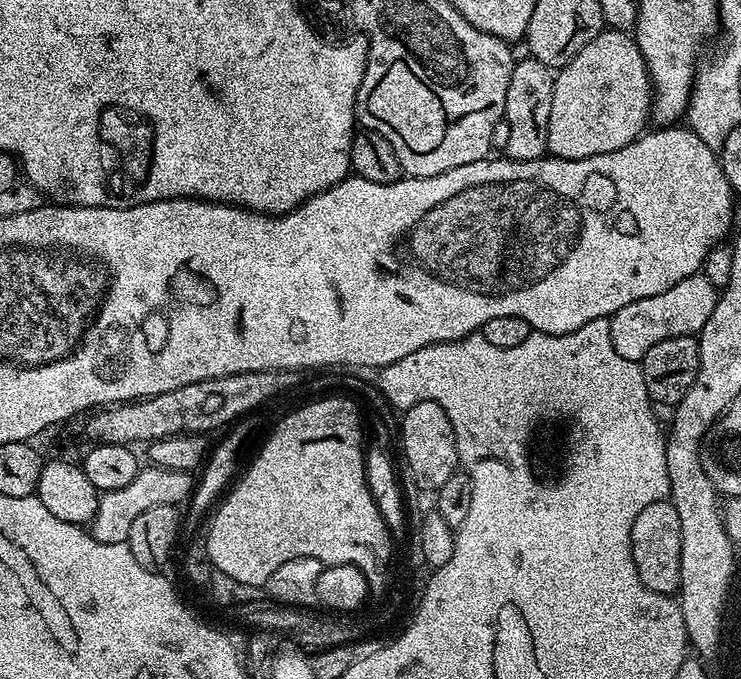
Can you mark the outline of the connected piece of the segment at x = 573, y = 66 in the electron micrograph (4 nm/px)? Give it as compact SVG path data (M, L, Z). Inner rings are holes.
M605 30L600 32L593 40L586 42L578 54L564 68L559 69L554 76L554 94L550 102L550 122L548 123L548 152L558 160L581 160L598 154L610 154L610 150L622 150L630 142L634 142L645 131L650 120L652 106L652 79L648 76L648 67L638 50L635 39L624 30Z

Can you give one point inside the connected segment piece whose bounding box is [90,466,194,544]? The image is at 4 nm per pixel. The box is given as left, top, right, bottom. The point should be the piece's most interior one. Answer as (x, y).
(151, 487)

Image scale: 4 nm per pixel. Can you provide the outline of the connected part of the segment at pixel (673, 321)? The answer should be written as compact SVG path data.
M702 274L682 278L678 286L662 290L662 294L654 294L654 298L638 298L638 302L622 306L622 310L611 317L614 350L618 350L622 358L639 362L644 359L646 350L662 342L662 338L696 336L702 326L706 326L706 318L714 314L717 299L718 289Z

